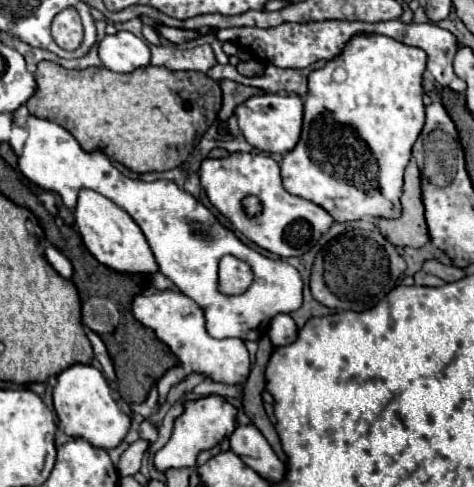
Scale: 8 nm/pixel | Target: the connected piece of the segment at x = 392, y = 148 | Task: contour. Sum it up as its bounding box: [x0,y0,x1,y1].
[281,34,427,222]

